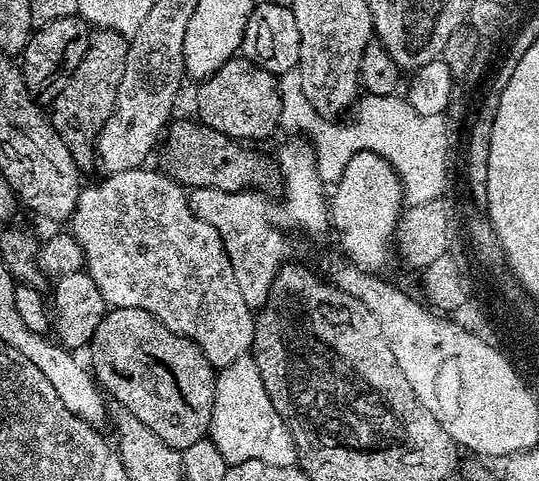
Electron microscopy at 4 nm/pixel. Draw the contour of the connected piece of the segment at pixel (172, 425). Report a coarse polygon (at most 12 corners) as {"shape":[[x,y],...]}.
{"shape":[[146,310],[105,311],[97,385],[166,446],[209,435],[217,373]]}

